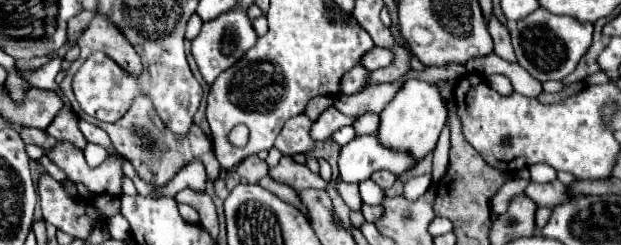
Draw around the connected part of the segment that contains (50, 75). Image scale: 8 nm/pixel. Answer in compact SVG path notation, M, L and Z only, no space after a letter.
M54 57L49 63L43 67L33 70L31 72L18 71L18 75L32 87L54 90L60 94L62 100L64 100L65 106L71 109L70 103L66 100L62 94L58 84L55 81L57 74L61 70L61 64L64 61L64 57Z

